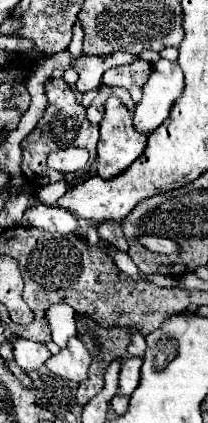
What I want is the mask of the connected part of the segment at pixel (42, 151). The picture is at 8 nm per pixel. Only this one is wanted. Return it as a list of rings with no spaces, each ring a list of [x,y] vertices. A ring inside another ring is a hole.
[[[51,78],[45,84],[45,92],[47,92],[47,110],[45,116],[39,120],[39,124],[35,126],[35,130],[29,132],[29,136],[21,142],[23,148],[23,174],[25,180],[31,188],[41,188],[45,184],[51,182],[71,182],[75,178],[75,174],[61,174],[49,168],[47,164],[47,156],[59,148],[69,148],[69,146],[83,146],[89,150],[91,154],[91,162],[97,156],[97,140],[99,140],[99,126],[91,124],[85,116],[85,108],[77,102],[73,90],[69,88],[69,84],[65,80],[55,80]]]

